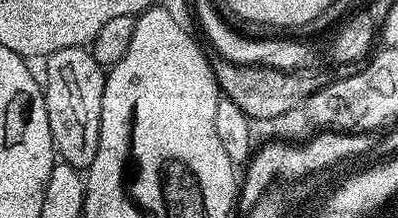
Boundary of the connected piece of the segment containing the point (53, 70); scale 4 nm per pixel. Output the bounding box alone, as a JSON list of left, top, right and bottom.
[44,47,107,171]

